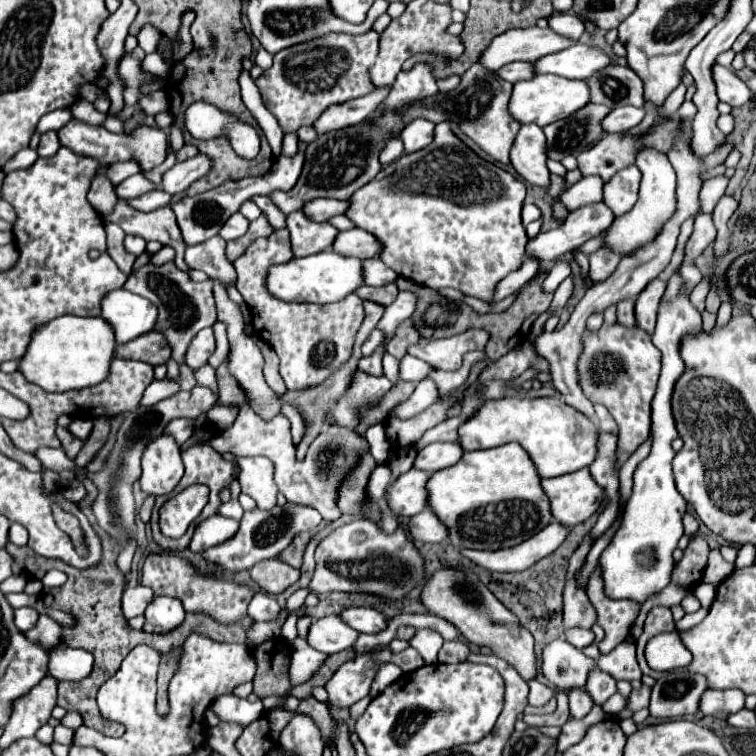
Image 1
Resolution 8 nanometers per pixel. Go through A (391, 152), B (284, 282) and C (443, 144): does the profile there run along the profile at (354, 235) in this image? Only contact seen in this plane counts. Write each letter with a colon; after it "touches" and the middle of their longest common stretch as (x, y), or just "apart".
A: apart
B: touches (347, 255)
C: touches (373, 235)

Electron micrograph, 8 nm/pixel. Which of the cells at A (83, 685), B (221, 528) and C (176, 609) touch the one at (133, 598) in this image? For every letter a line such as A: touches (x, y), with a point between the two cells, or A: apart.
A: touches (121, 604)
B: apart
C: touches (148, 605)

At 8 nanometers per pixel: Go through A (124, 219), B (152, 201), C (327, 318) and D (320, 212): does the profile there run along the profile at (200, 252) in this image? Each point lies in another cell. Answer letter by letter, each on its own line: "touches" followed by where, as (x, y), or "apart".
A: touches (185, 260)
B: apart
C: touches (235, 271)
D: apart

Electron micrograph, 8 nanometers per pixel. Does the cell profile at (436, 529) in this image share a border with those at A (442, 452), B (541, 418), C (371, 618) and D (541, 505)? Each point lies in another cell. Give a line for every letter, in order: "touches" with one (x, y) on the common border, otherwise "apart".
A: apart
B: apart
C: apart
D: touches (441, 521)

